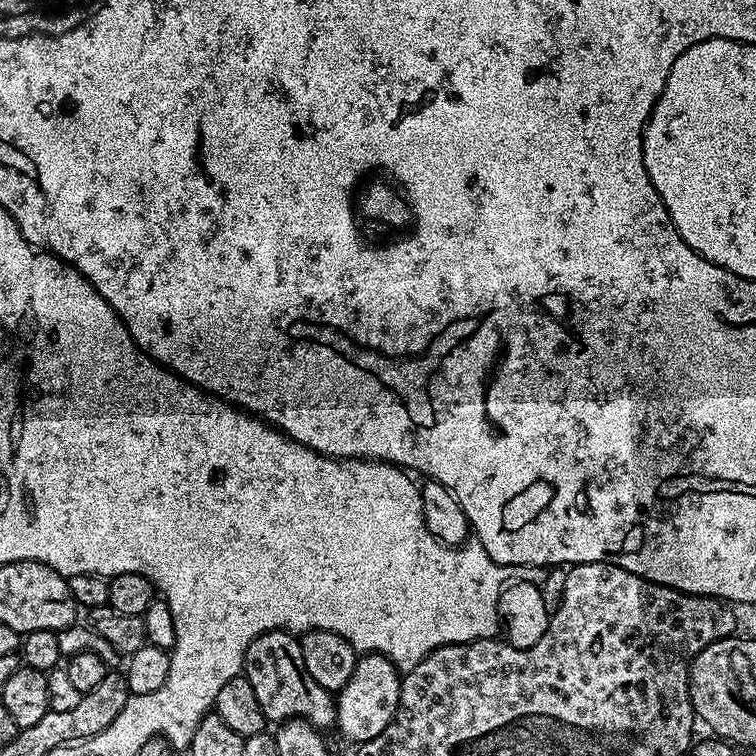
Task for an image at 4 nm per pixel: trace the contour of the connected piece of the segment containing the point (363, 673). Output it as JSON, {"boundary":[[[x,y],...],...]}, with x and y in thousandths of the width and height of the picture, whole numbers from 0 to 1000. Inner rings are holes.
{"boundary":[[[478,866],[471,874],[468,892],[463,892],[463,902],[458,902],[458,907],[442,926],[447,968],[458,978],[467,979],[467,985],[471,987],[500,976],[500,971],[511,966],[526,939],[530,898],[529,885],[520,881],[512,868]]]}

